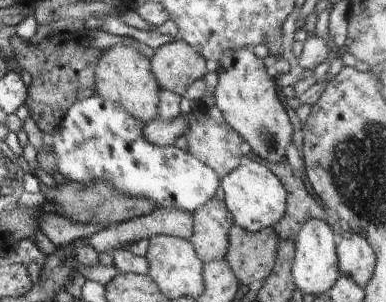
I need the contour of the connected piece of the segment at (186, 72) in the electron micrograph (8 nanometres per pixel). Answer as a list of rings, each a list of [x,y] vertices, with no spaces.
[[[183,40],[171,41],[158,47],[150,64],[162,89],[181,96],[190,85],[207,73],[206,59]]]

